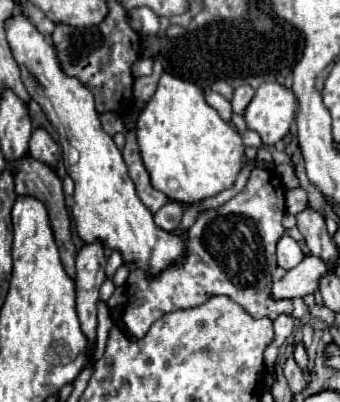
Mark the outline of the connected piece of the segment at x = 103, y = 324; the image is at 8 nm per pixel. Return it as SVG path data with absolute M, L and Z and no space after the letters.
M98 303L98 343L96 343L96 355L94 355L94 361L104 353L104 347L106 347L106 339L108 339L108 331L112 327L112 321L110 321L110 315L108 315L108 307L106 303Z

